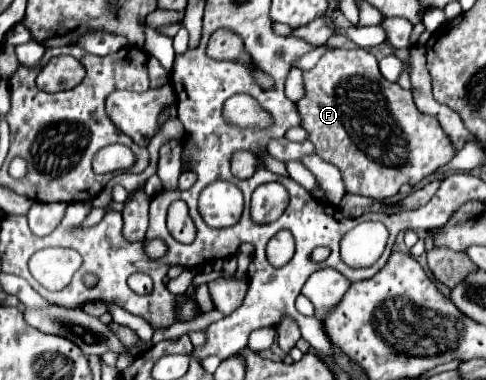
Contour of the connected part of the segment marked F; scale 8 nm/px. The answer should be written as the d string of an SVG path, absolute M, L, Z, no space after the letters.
M329 47L313 69L303 71L303 83L305 95L297 101L301 127L307 131L307 139L315 145L317 155L341 171L345 193L349 195L365 195L379 201L395 197L403 183L417 185L423 177L455 157L453 145L439 121L415 107L411 91L387 81L379 73L377 59L365 49L349 51Z

